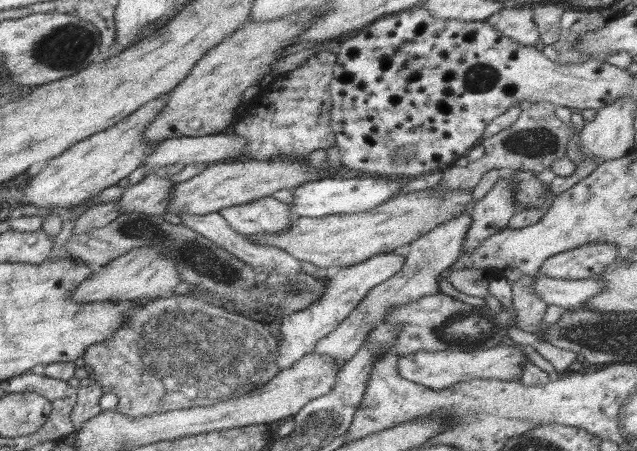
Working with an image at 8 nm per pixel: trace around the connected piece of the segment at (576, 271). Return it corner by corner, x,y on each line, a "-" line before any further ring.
605,241
586,242
548,257
542,264
540,273
567,280
596,278
618,258
618,248
614,244

